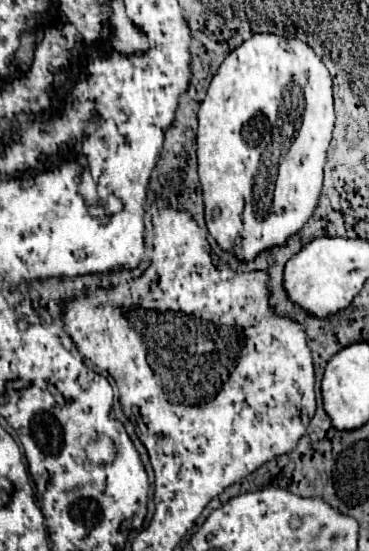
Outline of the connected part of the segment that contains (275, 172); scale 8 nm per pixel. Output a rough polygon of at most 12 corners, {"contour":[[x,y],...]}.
{"contour":[[230,51],[196,132],[206,225],[250,261],[318,205],[332,77]]}

